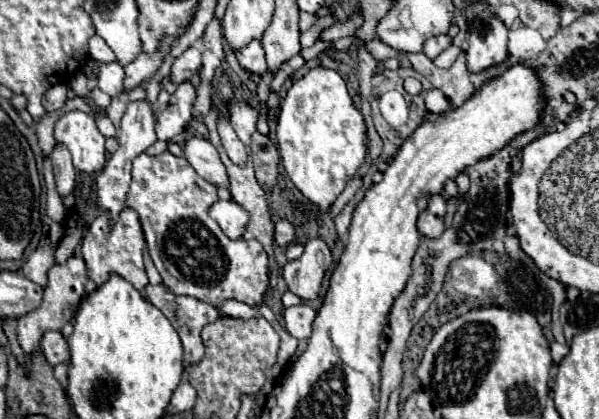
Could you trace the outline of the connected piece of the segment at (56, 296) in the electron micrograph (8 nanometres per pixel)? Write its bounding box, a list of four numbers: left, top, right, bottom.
[16,257,88,357]

